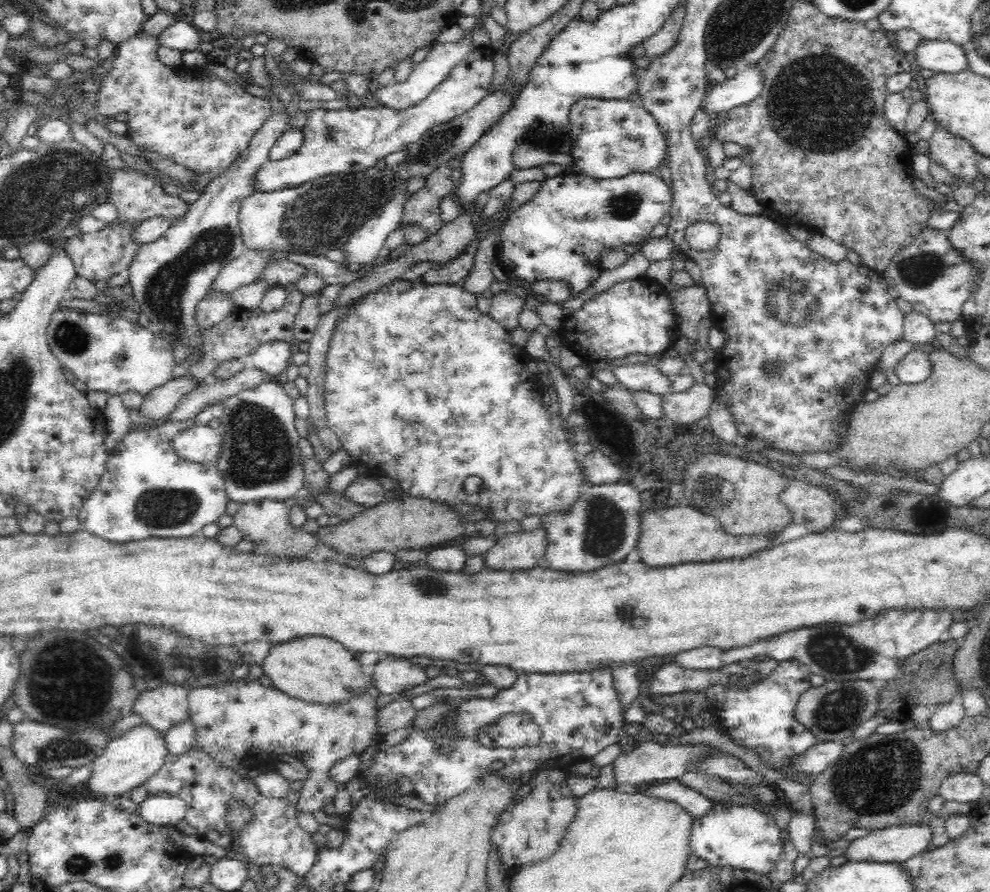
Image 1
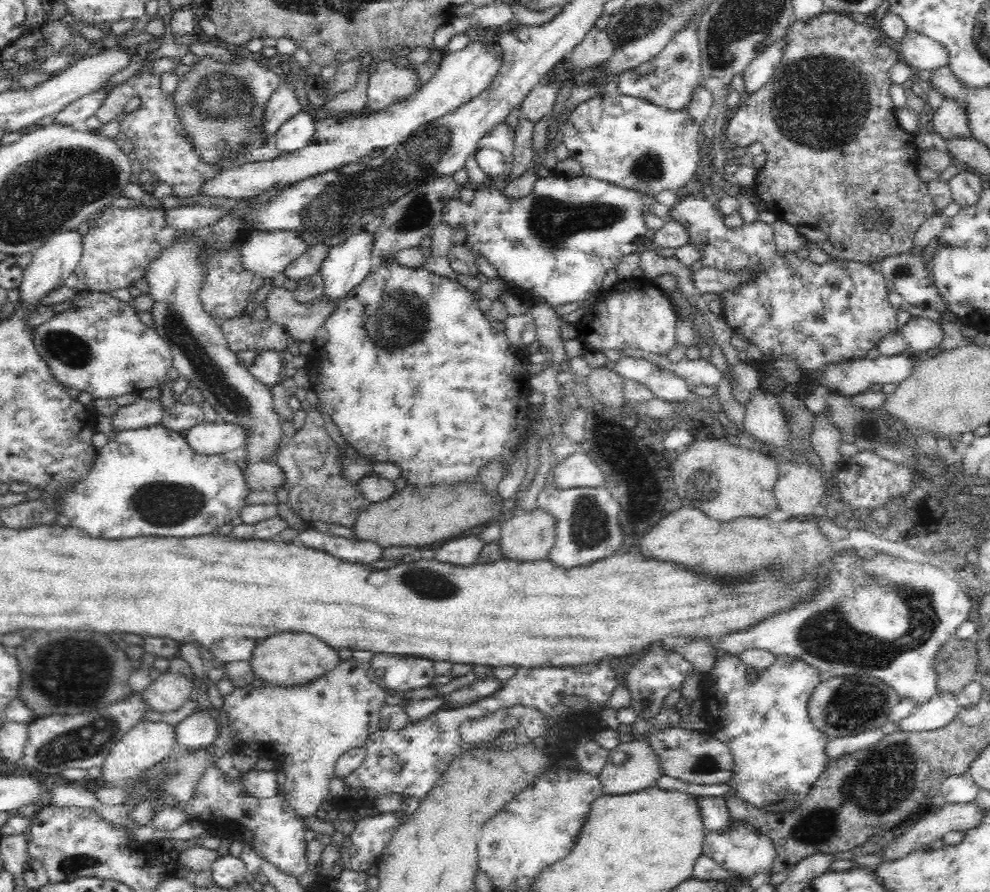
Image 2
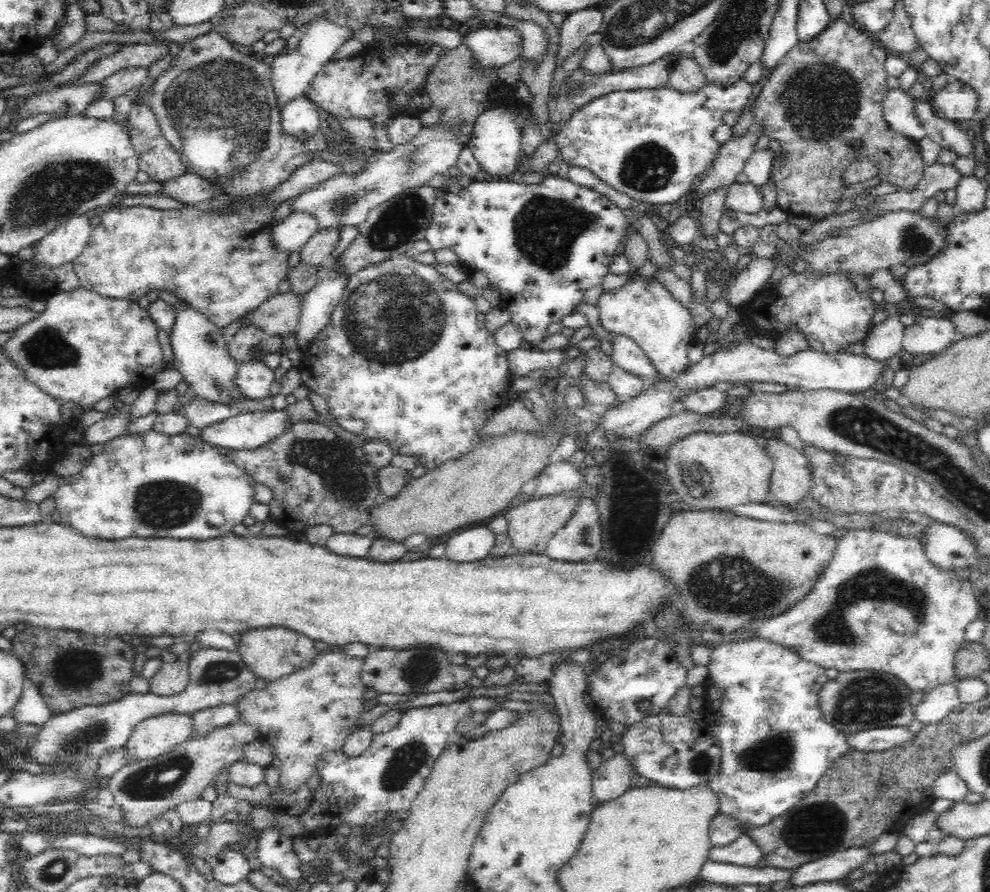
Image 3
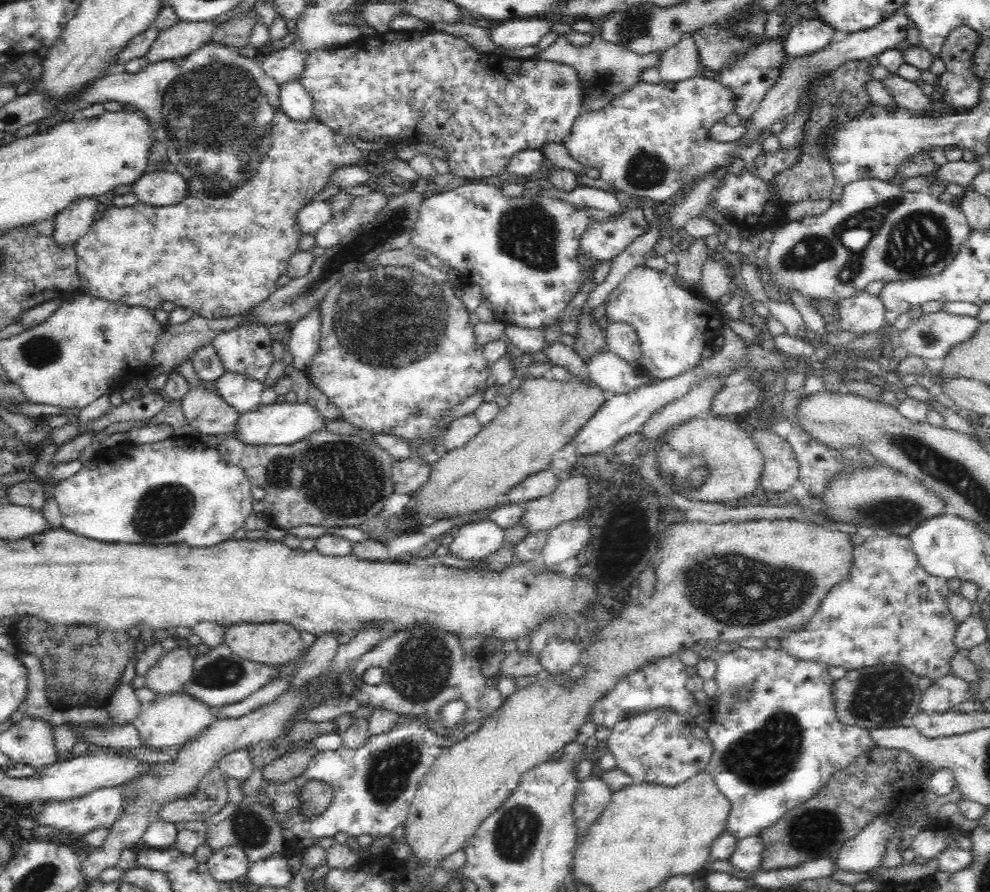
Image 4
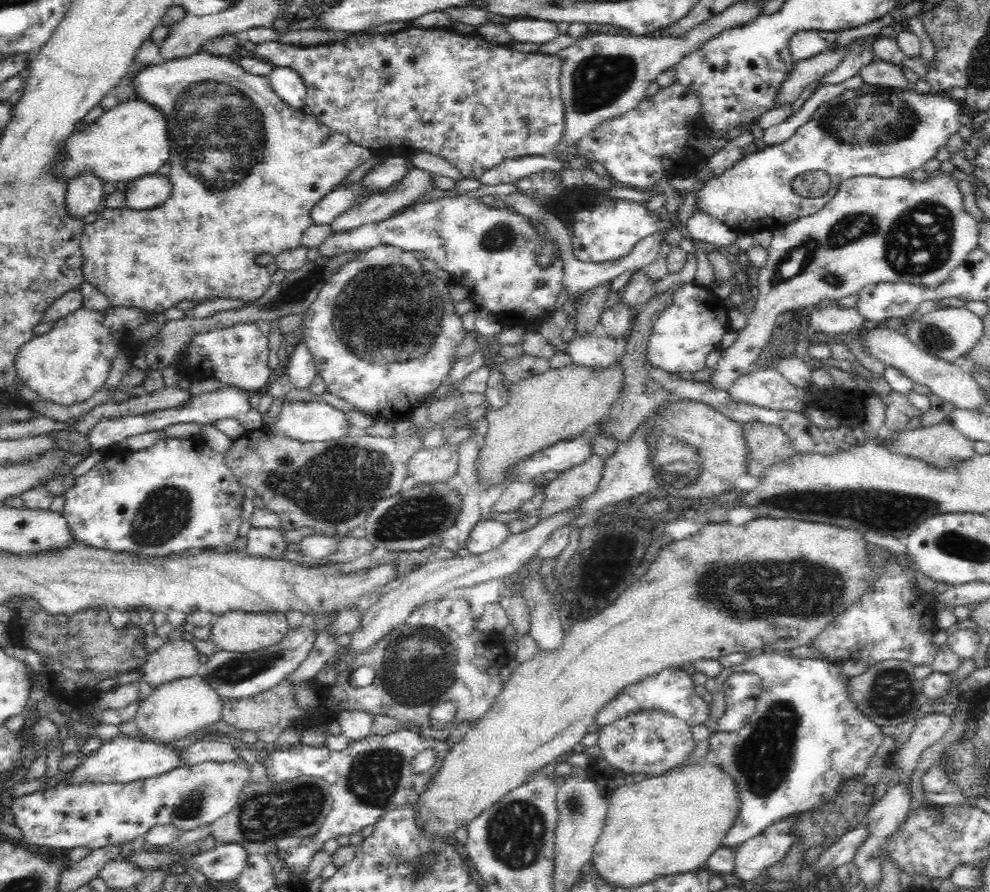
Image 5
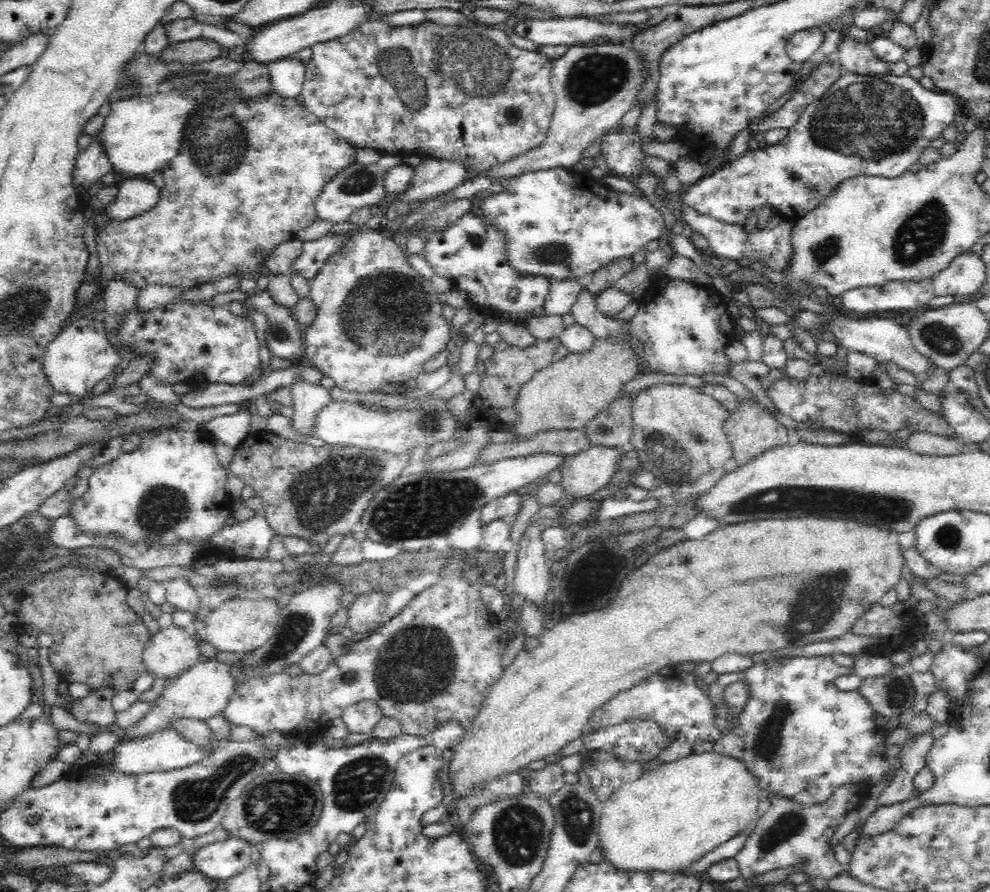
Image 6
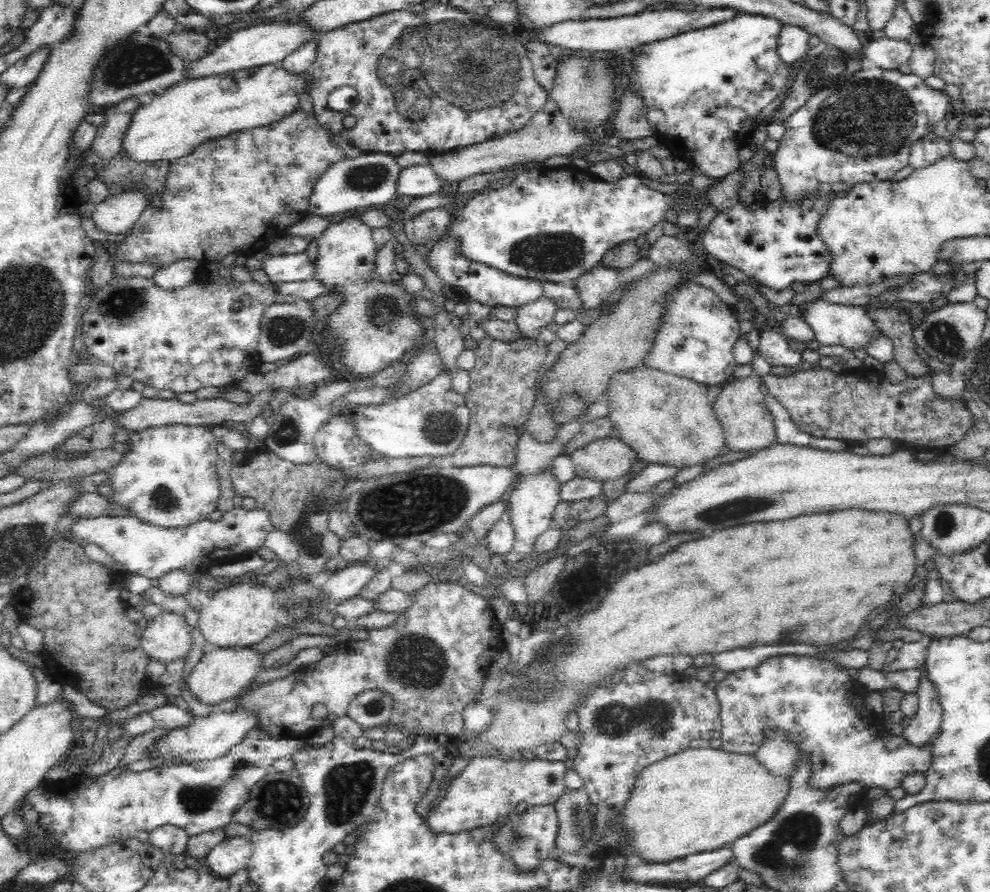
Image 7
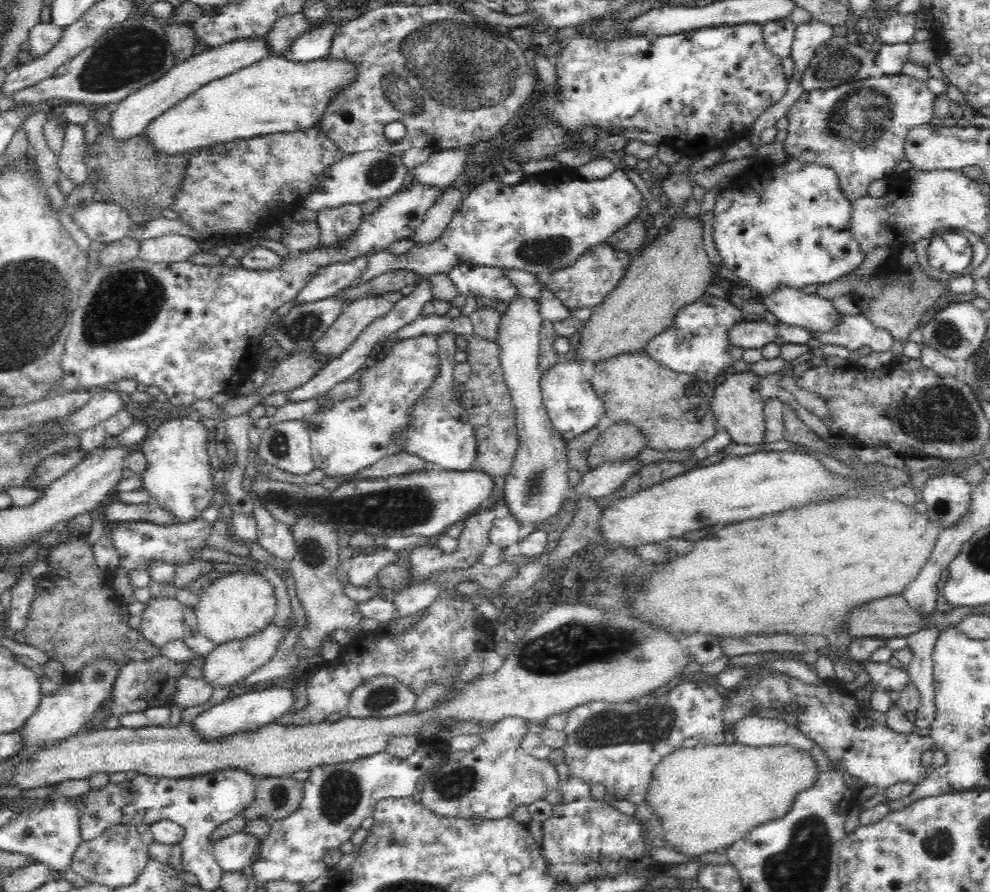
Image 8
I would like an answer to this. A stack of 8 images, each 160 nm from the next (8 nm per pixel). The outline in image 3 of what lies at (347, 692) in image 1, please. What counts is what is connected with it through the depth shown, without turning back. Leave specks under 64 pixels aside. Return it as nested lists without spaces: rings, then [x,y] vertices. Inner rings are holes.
[[[286,627],[254,629],[240,634],[237,638],[239,641],[237,652],[241,654],[245,664],[256,678],[264,678],[268,682],[308,668],[319,654],[311,638]]]

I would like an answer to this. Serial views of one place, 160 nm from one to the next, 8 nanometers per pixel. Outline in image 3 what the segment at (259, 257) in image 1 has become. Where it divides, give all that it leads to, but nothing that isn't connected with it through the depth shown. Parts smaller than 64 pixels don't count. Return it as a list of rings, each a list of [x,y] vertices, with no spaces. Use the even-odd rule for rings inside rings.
[[[289,213],[282,222],[274,226],[274,249],[288,254],[300,251],[315,232],[318,232],[318,227],[312,216],[306,213]]]

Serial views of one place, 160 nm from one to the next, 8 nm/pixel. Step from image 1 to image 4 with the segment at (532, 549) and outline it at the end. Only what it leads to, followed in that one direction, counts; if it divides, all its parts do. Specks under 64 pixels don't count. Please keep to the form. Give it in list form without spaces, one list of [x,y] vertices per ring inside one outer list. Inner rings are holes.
[[[580,475],[560,479],[554,492],[527,501],[520,516],[526,534],[548,531],[568,521],[575,521],[588,508],[588,478]]]

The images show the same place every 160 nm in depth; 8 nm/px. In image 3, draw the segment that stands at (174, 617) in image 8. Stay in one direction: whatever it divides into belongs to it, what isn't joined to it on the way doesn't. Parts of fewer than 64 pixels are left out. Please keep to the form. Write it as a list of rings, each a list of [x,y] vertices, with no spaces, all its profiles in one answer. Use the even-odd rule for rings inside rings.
[[[186,658],[173,663],[162,663],[159,671],[149,679],[149,692],[158,696],[176,696],[189,683],[189,665]]]

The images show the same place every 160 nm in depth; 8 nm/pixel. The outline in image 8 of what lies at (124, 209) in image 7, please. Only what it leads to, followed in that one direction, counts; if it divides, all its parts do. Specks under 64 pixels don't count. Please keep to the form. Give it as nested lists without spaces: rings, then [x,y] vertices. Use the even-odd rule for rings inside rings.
[[[94,200],[86,203],[85,207],[76,208],[71,217],[91,241],[102,242],[105,245],[128,237],[134,223],[121,206],[113,202]]]

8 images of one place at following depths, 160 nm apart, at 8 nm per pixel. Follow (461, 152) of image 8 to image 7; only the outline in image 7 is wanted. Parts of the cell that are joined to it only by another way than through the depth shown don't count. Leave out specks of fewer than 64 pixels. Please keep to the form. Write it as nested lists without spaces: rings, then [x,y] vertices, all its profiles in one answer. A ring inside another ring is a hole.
[[[414,165],[401,168],[396,182],[396,194],[406,199],[426,196],[442,189],[442,181],[434,175],[430,165]]]

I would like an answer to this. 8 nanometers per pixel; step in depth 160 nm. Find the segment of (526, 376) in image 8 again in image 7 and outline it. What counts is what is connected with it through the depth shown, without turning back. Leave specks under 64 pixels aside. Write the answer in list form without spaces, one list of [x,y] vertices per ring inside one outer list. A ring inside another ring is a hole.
[[[544,295],[536,302],[519,308],[518,318],[516,318],[515,322],[518,329],[522,331],[524,339],[537,338],[540,328],[551,324],[556,318],[558,310],[560,310],[558,304],[544,297]],[[549,468],[543,475],[520,476],[518,482],[512,486],[506,496],[514,531],[514,542],[520,542],[534,550],[537,538],[550,529],[552,512],[554,512],[555,504],[560,501],[560,497],[558,497],[560,485],[552,479],[552,471]]]

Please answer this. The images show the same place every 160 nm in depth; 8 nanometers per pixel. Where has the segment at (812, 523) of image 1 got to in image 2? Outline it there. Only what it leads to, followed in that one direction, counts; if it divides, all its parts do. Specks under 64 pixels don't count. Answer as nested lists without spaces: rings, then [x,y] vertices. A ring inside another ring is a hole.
[[[779,460],[778,469],[779,478],[773,493],[779,509],[796,520],[817,517],[817,506],[825,493],[824,478],[808,464],[796,466]]]

